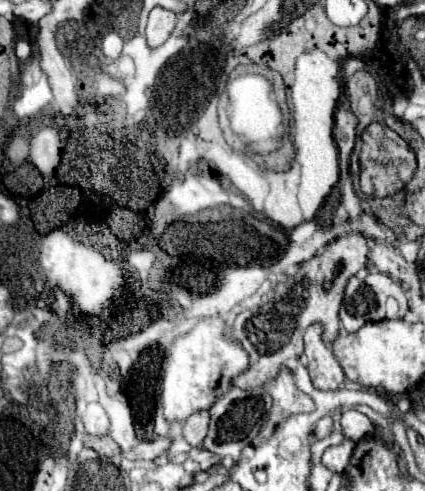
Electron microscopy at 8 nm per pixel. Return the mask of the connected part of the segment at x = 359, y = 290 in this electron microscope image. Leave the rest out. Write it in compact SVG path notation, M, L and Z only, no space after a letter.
M370 272L366 278L352 276L348 280L348 286L344 292L344 302L340 308L340 322L346 332L356 332L366 322L376 322L376 320L384 320L384 318L400 320L400 318L404 318L406 310L408 310L408 300L406 300L404 290L390 276L380 274L380 272Z

